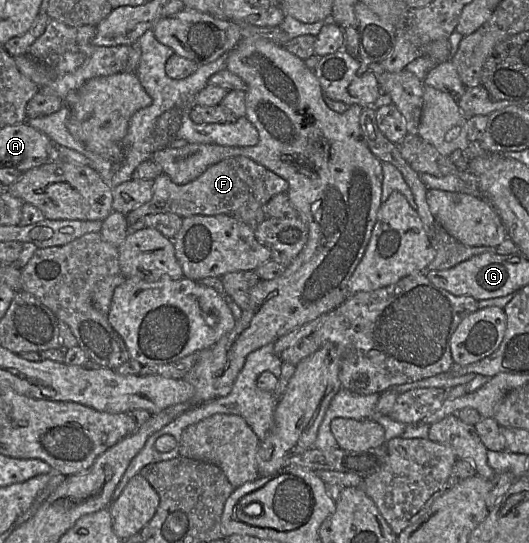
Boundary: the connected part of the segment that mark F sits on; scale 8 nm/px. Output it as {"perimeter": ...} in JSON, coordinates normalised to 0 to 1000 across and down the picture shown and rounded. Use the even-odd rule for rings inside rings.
{"perimeter":[[[442,287],[395,306],[378,324],[357,337],[329,337],[310,319],[289,331],[289,361],[238,396],[248,418],[282,394],[327,392],[344,401],[363,396],[403,398],[442,394],[452,383],[486,385],[499,379],[522,357],[544,352],[544,335],[497,304],[463,287]]]}

